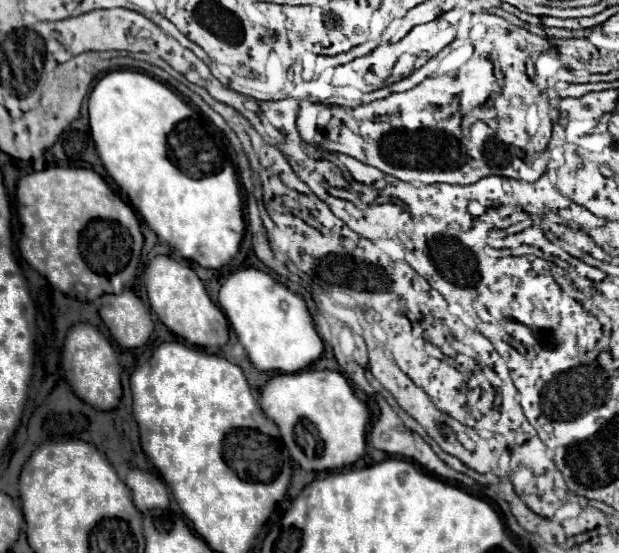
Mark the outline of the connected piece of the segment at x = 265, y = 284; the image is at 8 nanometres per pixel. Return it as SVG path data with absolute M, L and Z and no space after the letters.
M246 268L230 274L218 292L218 302L258 370L290 374L320 358L322 340L316 334L306 302L280 282L272 280L266 272Z

